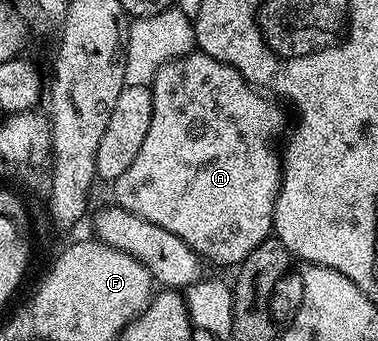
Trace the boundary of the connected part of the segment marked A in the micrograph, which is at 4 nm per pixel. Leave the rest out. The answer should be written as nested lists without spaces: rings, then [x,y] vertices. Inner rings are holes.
[[[199,49],[193,50],[190,55],[182,56],[181,59],[175,59],[162,65],[162,69],[158,69],[150,86],[154,97],[154,117],[150,117],[150,129],[146,132],[146,138],[142,140],[142,149],[138,149],[134,162],[126,168],[126,173],[122,173],[122,177],[114,180],[115,202],[146,221],[154,221],[154,225],[162,225],[162,229],[174,233],[174,237],[182,237],[182,241],[186,241],[186,245],[190,245],[190,249],[194,249],[194,253],[200,256],[201,260],[207,261],[209,264],[211,264],[210,262],[217,263],[220,267],[235,268],[243,259],[250,257],[250,253],[254,253],[254,249],[258,249],[258,245],[265,243],[273,234],[274,209],[282,182],[282,155],[278,147],[276,151],[272,142],[280,134],[282,134],[281,136],[285,134],[284,115],[271,103],[273,100],[267,94],[261,93],[251,83],[247,83],[233,67],[205,55]]]

